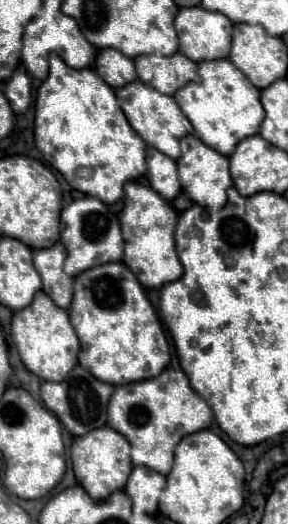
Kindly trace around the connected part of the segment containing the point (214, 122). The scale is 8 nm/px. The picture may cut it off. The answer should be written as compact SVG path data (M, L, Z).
M228 58L212 60L212 62L200 62L198 64L198 80L186 84L174 94L178 106L182 108L184 116L194 126L194 134L214 150L220 150L220 154L230 156L236 148L236 142L258 134L260 122L264 120L264 108L260 104L260 90L228 62Z

